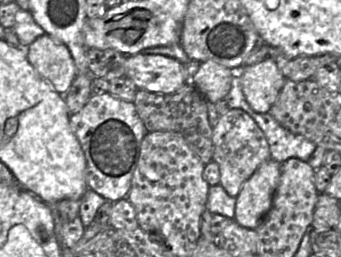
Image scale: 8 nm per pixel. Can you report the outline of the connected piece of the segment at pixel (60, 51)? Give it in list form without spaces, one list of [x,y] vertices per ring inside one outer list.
[[[45,33],[27,46],[26,57],[37,74],[58,93],[68,91],[76,77],[76,67],[62,42]]]

